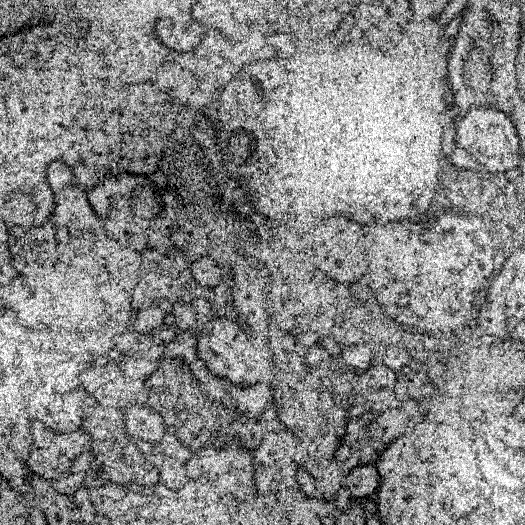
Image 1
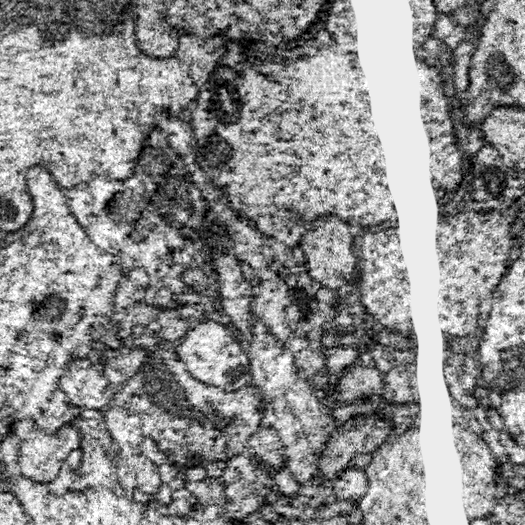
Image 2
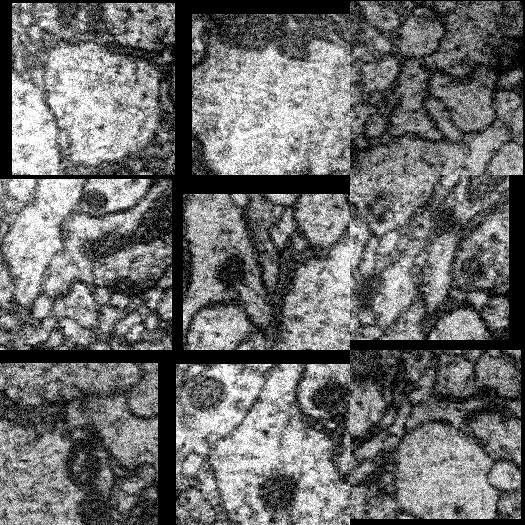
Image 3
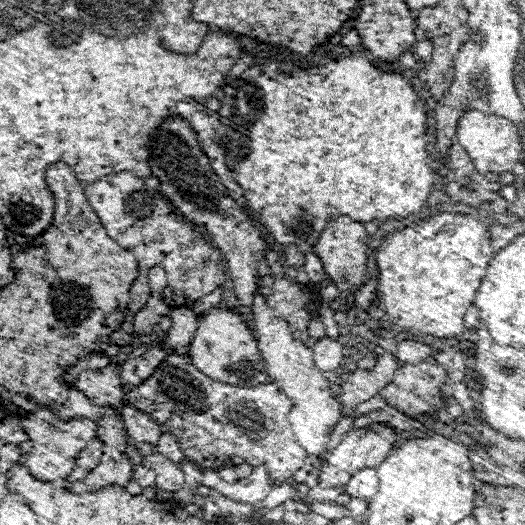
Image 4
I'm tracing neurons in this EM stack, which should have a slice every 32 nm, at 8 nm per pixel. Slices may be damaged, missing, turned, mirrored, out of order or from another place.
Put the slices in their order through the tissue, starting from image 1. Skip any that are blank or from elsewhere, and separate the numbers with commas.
1, 2, 3, 4

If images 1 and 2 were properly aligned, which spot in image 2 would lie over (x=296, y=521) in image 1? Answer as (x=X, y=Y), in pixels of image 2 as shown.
(x=275, y=524)

